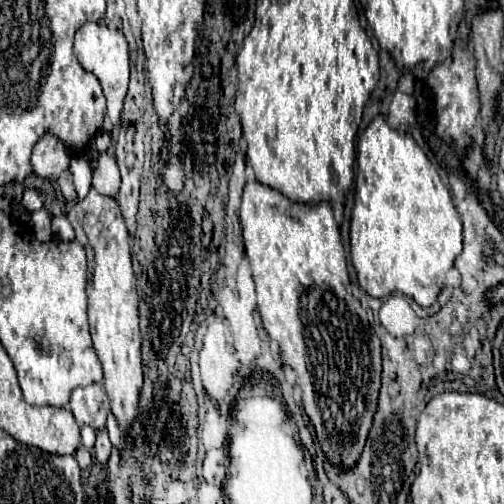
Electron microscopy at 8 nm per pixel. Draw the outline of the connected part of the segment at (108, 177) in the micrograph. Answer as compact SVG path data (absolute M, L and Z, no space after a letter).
M106 152L98 156L98 166L92 170L92 186L104 196L116 196L120 188L120 172L116 160Z

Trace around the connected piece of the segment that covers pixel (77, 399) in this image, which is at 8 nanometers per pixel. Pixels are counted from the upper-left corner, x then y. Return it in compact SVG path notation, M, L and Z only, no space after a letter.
M100 384L74 388L70 394L70 410L78 424L88 424L96 430L106 426L106 416L110 412L110 400Z

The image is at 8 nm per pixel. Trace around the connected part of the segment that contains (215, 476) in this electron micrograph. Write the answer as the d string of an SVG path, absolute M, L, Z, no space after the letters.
M212 448L206 452L204 458L204 478L210 484L222 484L226 478L226 464L228 464L228 452L224 448Z

